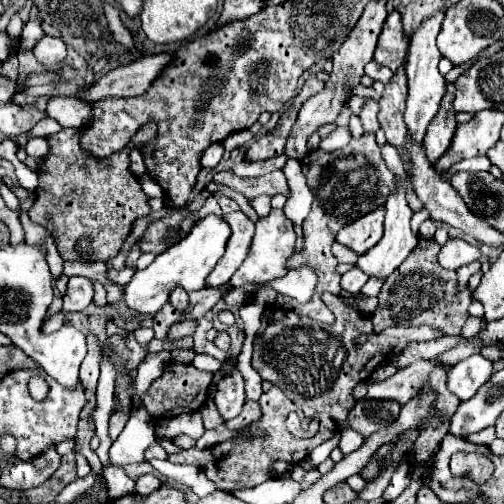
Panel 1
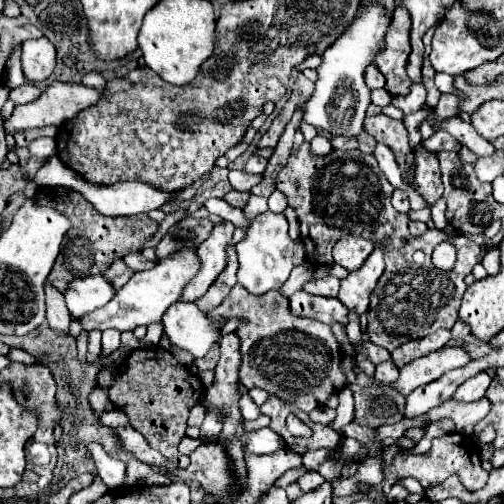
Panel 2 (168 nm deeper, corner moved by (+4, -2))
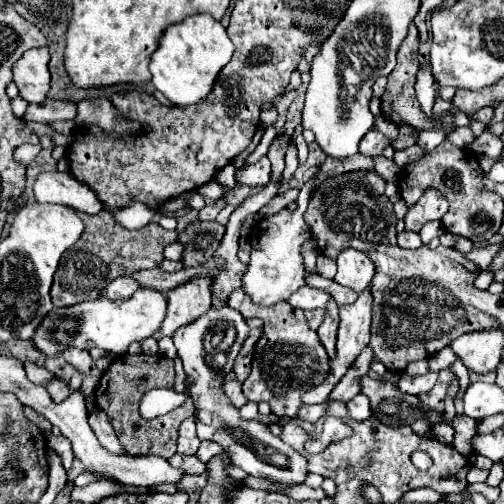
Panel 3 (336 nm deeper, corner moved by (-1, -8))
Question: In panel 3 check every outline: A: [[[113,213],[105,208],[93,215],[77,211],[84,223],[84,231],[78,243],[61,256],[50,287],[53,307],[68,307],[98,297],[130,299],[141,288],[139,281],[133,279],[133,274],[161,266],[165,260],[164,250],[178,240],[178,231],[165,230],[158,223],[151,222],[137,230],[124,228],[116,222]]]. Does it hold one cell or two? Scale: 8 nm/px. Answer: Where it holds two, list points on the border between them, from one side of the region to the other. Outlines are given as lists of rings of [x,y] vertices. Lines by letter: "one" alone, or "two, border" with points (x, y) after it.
A: two, border (132, 276), (116, 277), (100, 292), (101, 296)

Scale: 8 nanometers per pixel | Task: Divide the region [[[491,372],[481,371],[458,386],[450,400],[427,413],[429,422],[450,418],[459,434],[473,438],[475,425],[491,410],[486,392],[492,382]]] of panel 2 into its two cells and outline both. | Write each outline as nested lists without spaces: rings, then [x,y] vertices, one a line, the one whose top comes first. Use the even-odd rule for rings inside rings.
[[[481,371],[458,386],[452,398],[459,402],[476,402],[486,396],[492,382],[491,372]]]
[[[451,397],[443,405],[437,406],[435,409],[431,409],[427,413],[429,422],[435,422],[442,418],[450,418],[455,423],[455,428],[459,434],[464,434],[470,438],[473,438],[473,429],[475,425],[487,416],[491,410],[491,401],[486,398],[479,399],[476,402],[463,403]]]

